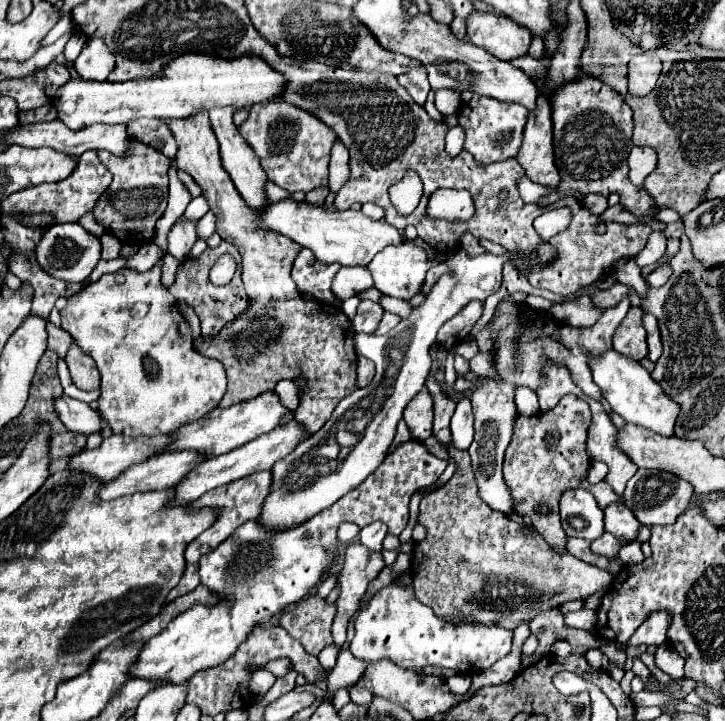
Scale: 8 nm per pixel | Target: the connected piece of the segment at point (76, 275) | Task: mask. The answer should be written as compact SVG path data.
M56 224L44 232L40 242L36 244L36 258L42 270L46 270L50 276L62 278L66 282L84 282L90 272L96 268L100 260L100 242L88 234L80 224Z

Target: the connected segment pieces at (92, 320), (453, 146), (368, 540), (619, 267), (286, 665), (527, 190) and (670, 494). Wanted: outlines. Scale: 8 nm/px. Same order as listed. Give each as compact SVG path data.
M176 164L170 166L170 198L164 216L156 224L154 244L160 248L162 256L154 268L148 272L136 272L122 268L114 274L104 274L98 282L92 282L76 296L68 298L68 306L60 312L62 314L62 328L70 332L74 342L94 358L98 372L102 376L102 396L100 416L112 426L114 434L122 436L156 436L156 434L172 434L178 426L194 422L206 416L212 408L218 406L226 392L226 372L220 362L198 354L192 346L192 334L188 322L178 312L174 296L168 288L162 286L162 258L168 254L168 232L178 216L184 214L188 202L192 200L186 186L176 176Z
M454 126L452 130L448 130L448 134L446 134L448 156L458 156L462 152L462 144L464 144L464 134L460 132L460 126Z
M372 522L360 530L360 542L370 550L382 550L382 540L386 536L386 524L384 522Z
M632 258L616 262L616 266L614 266L612 272L618 278L618 282L632 286L638 292L638 296L644 296L644 292L648 290L648 284L646 284L646 280L640 274L640 266Z
M278 658L278 660L270 662L266 668L268 668L276 678L280 678L280 676L284 676L288 670L292 670L292 662L290 662L288 658Z
M522 176L518 180L518 192L520 192L520 198L524 202L538 202L542 196L556 192L556 188L540 188L536 182L528 182L528 178Z
M640 468L626 484L624 502L628 504L628 508L632 508L632 512L644 526L672 524L686 510L686 506L692 498L692 492L694 490L686 480L682 480L670 472L654 472L654 470Z

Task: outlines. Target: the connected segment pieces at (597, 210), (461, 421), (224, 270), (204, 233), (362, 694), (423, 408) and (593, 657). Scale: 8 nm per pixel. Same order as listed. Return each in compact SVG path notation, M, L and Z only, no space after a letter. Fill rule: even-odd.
M588 194L582 204L592 212L592 214L602 214L606 208L608 208L608 200L604 196L598 196L598 194Z
M462 398L456 404L456 412L452 416L452 440L454 446L458 450L468 450L468 446L472 444L474 438L474 428L472 428L472 406L470 406L470 398Z
M228 254L220 256L218 262L214 264L212 272L210 272L212 284L216 284L216 286L224 286L224 284L228 284L228 282L232 280L232 276L234 276L234 270L236 270L234 266L236 266L236 264L232 262L232 258L230 258Z
M206 212L198 224L196 224L196 232L198 232L198 238L200 240L208 240L212 234L214 234L214 224L216 224L216 216L212 212Z
M350 684L348 692L352 696L352 702L356 702L356 704L370 704L372 702L372 694L368 694L364 688L358 688L356 684Z
M426 386L406 406L404 420L406 420L406 426L414 440L424 442L428 436L432 436L432 418L434 418L432 406L434 406L434 402L432 402L432 396Z
M588 650L586 660L588 660L588 664L590 664L592 668L600 668L600 670L608 670L608 664L610 664L608 656L602 654L600 650Z

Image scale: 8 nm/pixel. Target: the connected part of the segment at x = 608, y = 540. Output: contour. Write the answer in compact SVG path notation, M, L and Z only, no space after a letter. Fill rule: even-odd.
M604 532L604 536L594 540L590 546L592 546L592 552L596 552L598 556L608 556L608 558L614 558L620 550L620 544L616 544L616 538L608 536L608 532Z

